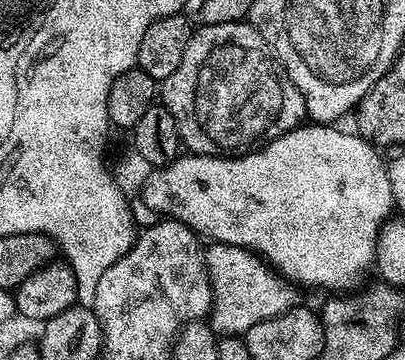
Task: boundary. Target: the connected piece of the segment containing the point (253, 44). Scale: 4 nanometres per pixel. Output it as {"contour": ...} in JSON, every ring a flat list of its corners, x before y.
{"contour":[[247,20,199,26,193,32,190,43,186,43,182,63,178,63,174,75,162,82,162,104,178,123,183,148,189,154,201,157,243,155,255,150,261,142,273,141,297,128,306,117,303,94,266,39,262,39,259,31]]}

